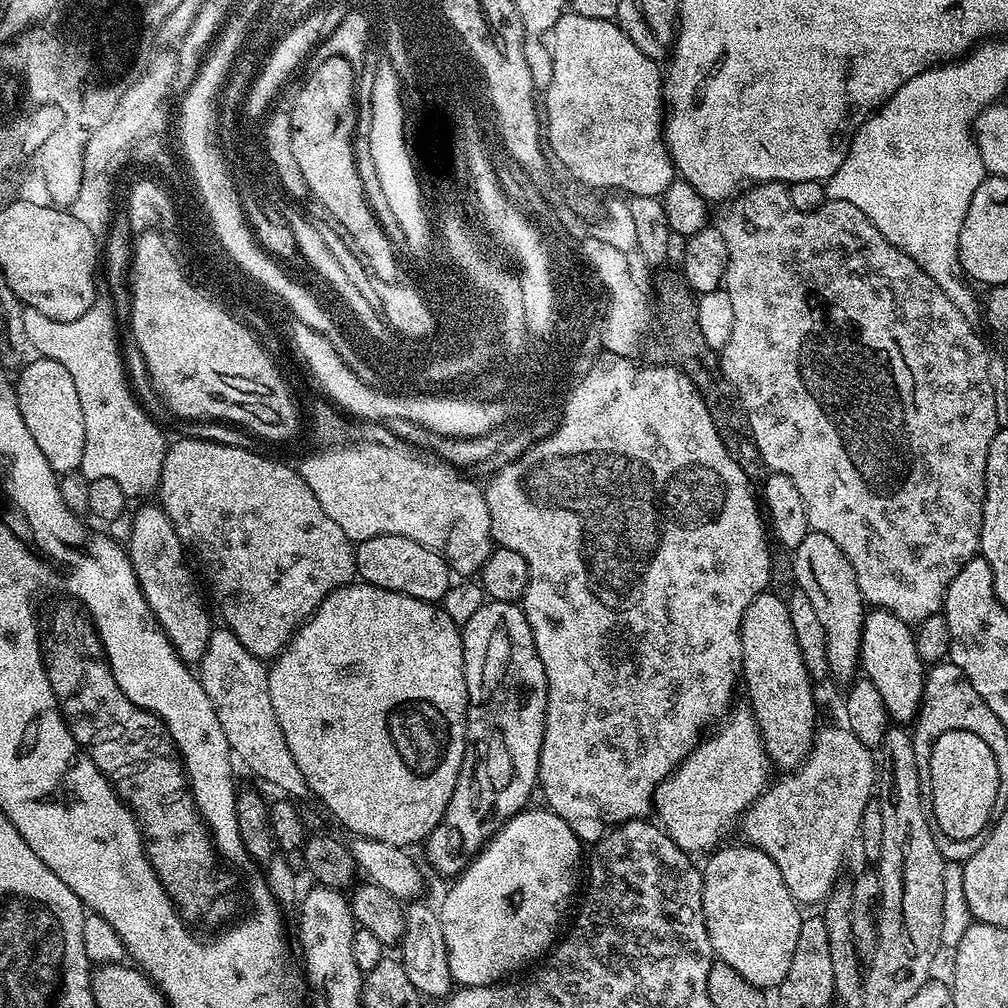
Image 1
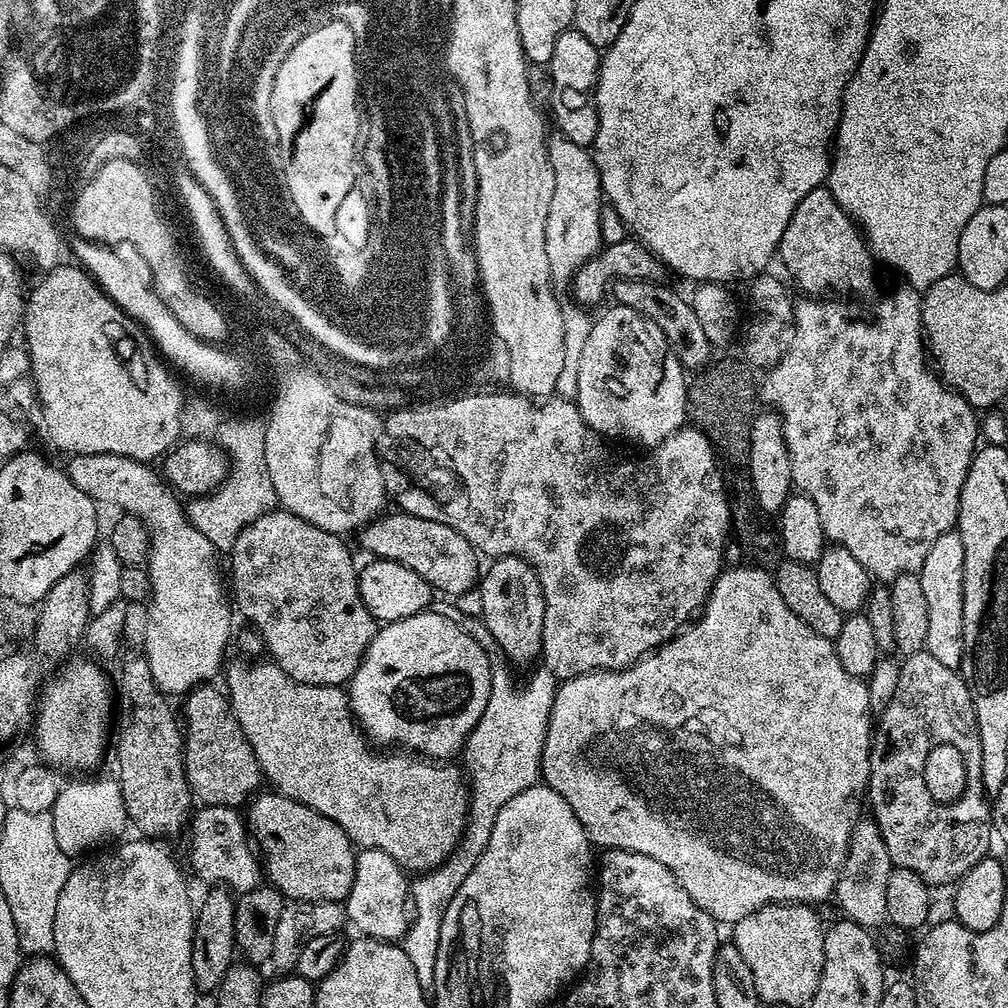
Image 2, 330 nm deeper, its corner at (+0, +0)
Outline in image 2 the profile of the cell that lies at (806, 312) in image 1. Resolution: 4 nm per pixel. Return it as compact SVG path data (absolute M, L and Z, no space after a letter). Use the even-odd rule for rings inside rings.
M911 286L896 288L889 296L884 296L869 312L847 312L840 308L836 298L800 298L794 304L792 313L792 329L780 361L763 373L764 381L759 381L758 396L765 400L769 409L780 415L782 430L786 438L786 450L790 450L790 470L792 483L803 495L814 502L819 516L822 518L822 530L832 544L842 546L862 562L869 577L876 582L891 582L900 577L901 572L919 573L922 562L926 562L926 554L930 554L930 546L942 538L942 534L956 528L956 519L960 513L962 486L966 482L966 474L972 465L972 457L978 447L981 435L981 421L977 409L966 402L944 383L935 371L924 365L926 360L926 337L923 333L921 293Z

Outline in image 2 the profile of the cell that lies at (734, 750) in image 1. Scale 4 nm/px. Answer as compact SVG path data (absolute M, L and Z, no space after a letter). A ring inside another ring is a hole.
M732 566L721 571L720 577L714 582L714 586L708 595L708 601L704 603L698 618L693 619L687 627L677 632L672 639L667 640L661 648L655 648L653 652L640 657L639 660L635 660L629 668L618 668L607 672L583 672L580 676L563 681L556 689L554 706L548 715L548 729L546 730L546 738L544 739L540 758L540 774L543 783L550 785L554 790L558 790L558 794L562 794L562 798L566 798L566 802L570 802L570 810L574 810L578 822L582 822L582 826L588 832L588 839L592 841L597 849L630 850L638 854L646 854L649 858L655 858L656 861L662 862L662 866L666 866L670 870L670 874L674 874L674 878L678 878L678 882L684 887L686 894L690 894L690 898L694 898L697 906L702 910L706 910L706 914L710 914L713 920L721 925L725 924L725 926L737 924L742 918L746 918L746 914L750 914L767 904L810 904L820 906L820 903L827 896L829 899L835 893L836 883L840 881L840 874L844 870L848 843L852 841L854 831L852 811L856 808L856 795L859 792L861 795L868 786L870 750L872 749L872 733L874 731L874 709L870 702L867 683L861 677L846 674L846 670L842 670L842 662L836 653L835 643L822 638L822 634L814 634L814 630L810 630L810 626L806 626L806 622L802 622L802 618L798 618L798 614L794 614L794 610L790 610L790 606L786 606L786 602L782 602L782 594L778 594L778 586L773 573L769 569L755 566L744 567Z

